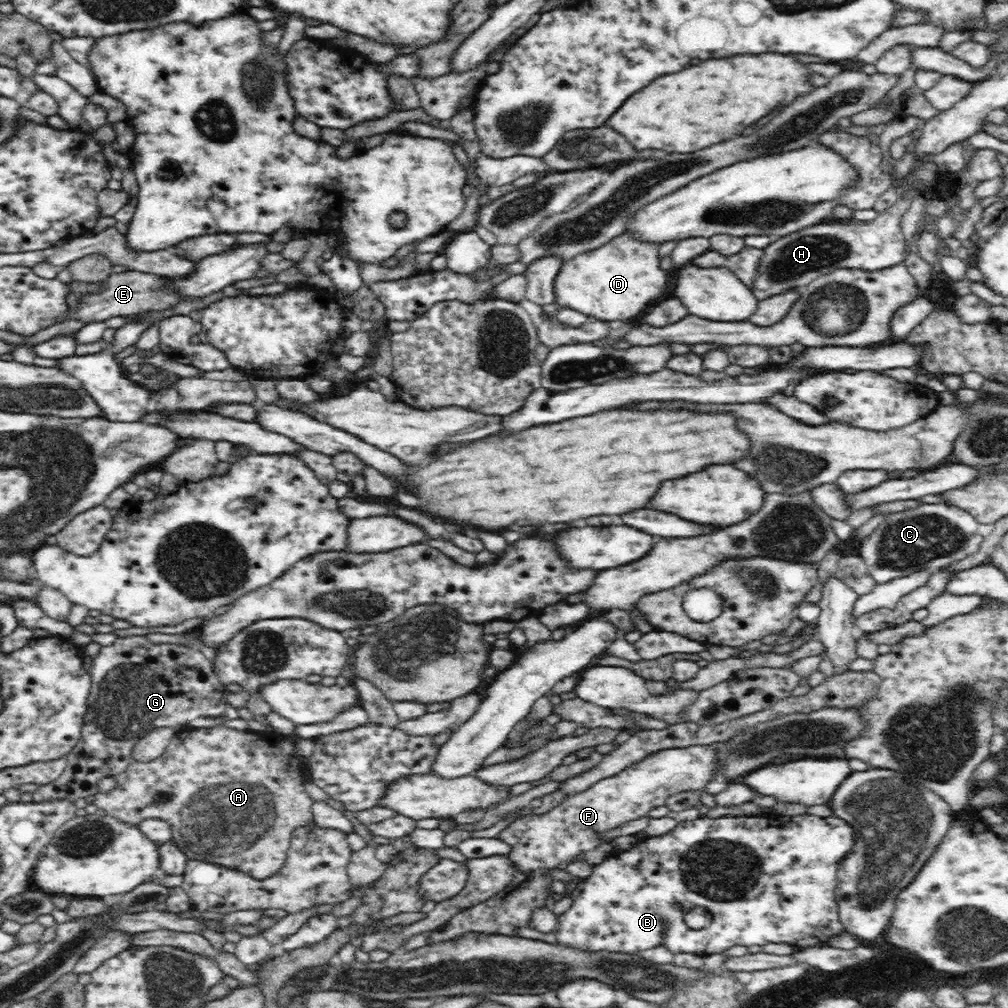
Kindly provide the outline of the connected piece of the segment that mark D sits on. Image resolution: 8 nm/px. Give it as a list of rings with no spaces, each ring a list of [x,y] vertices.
[[[627,230],[600,248],[579,254],[576,260],[562,264],[556,275],[553,291],[558,304],[598,320],[630,320],[638,316],[674,286],[670,272],[662,270],[662,243],[638,239]]]

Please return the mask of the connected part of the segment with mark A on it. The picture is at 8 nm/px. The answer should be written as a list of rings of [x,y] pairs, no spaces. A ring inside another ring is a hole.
[[[214,722],[210,728],[177,729],[175,737],[171,740],[170,746],[166,748],[162,756],[148,762],[131,760],[126,772],[113,776],[114,780],[116,780],[116,787],[109,792],[96,793],[94,795],[94,804],[99,809],[104,810],[106,814],[116,817],[120,821],[126,821],[131,825],[137,826],[145,818],[162,818],[172,825],[174,841],[188,855],[188,858],[238,870],[258,881],[266,880],[270,876],[274,876],[284,866],[294,832],[298,828],[304,828],[304,826],[308,826],[308,824],[316,820],[314,804],[317,801],[312,800],[312,796],[308,795],[309,774],[304,775],[306,759],[296,752],[296,742],[297,738],[295,736],[277,734],[275,731],[269,732],[267,729],[265,731],[260,731],[257,728],[245,731],[236,730],[218,722]]]

